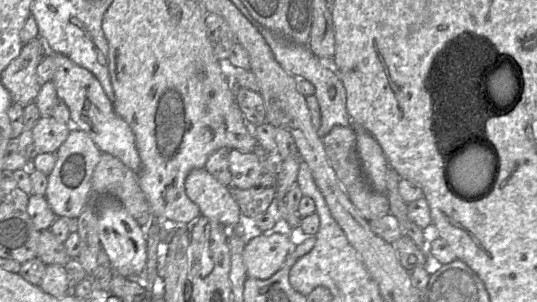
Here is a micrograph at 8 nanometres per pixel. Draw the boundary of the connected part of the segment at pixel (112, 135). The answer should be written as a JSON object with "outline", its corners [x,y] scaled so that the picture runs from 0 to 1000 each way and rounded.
{"outline":[[[93,175],[101,192],[102,238],[97,272],[106,321],[130,368],[134,417],[158,437],[190,507],[220,523],[233,550],[257,576],[263,533],[253,490],[251,454],[242,417],[216,377],[182,262],[162,228],[140,212],[125,185]]]}

